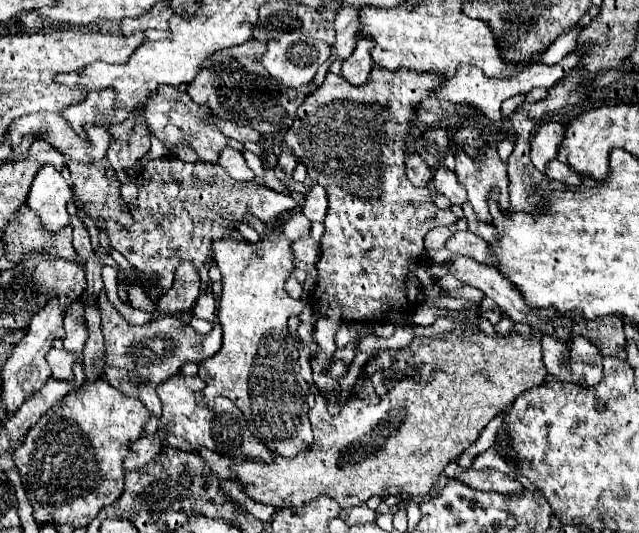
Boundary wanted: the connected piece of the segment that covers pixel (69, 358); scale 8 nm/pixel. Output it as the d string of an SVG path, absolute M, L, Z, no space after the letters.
M54 344L52 350L46 354L46 360L48 360L50 368L52 368L52 378L56 378L56 380L70 380L74 356L68 354L62 348L62 344Z

